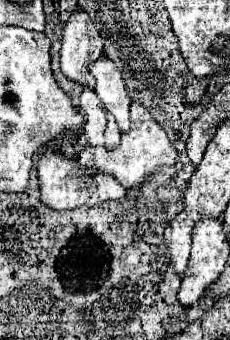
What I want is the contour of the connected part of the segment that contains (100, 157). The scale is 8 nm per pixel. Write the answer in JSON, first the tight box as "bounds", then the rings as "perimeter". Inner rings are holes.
{"bounds":[81,102,177,190],"perimeter":[[[131,102],[131,130],[121,134],[121,144],[113,150],[91,148],[85,150],[81,160],[89,170],[101,170],[103,174],[113,176],[125,190],[141,190],[143,182],[163,166],[173,166],[177,150],[171,146],[165,130],[155,122],[155,118],[139,104]]]}

